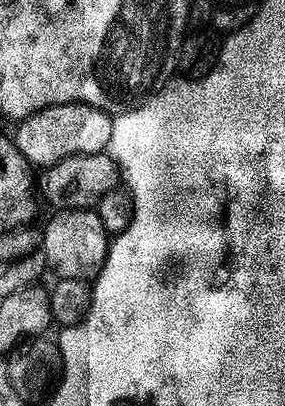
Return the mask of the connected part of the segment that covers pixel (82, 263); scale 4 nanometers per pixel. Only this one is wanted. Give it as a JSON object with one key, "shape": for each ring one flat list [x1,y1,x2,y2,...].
{"shape":[[67,208,52,213,46,224,43,224,43,250,45,251,45,263,51,269,53,276,57,278,79,278,92,281,101,273,101,267,105,265,105,259,109,253,111,236,105,231,103,222,96,210,88,208]]}

